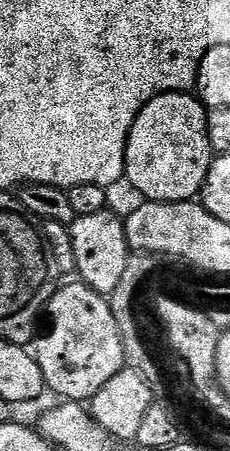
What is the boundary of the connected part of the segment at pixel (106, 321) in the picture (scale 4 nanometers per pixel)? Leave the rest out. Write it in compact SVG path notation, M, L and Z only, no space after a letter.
M80 280L70 281L74 282L68 283L67 286L59 285L57 289L55 289L49 302L46 303L44 318L45 321L50 321L50 327L47 328L46 334L39 333L37 337L35 337L32 343L32 353L36 364L39 365L40 372L44 376L46 390L49 391L49 393L52 392L54 394L59 394L57 397L67 402L80 402L86 404L89 403L92 396L96 396L96 392L100 392L100 388L104 388L104 384L108 384L108 380L112 380L112 376L116 376L116 372L120 372L127 365L126 354L128 354L128 348L122 342L120 328L116 324L116 316L114 315L114 308L111 299L105 294L98 294L92 288L88 288Z

